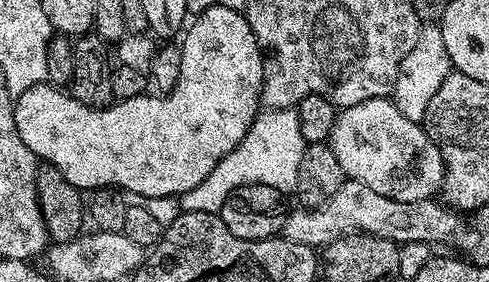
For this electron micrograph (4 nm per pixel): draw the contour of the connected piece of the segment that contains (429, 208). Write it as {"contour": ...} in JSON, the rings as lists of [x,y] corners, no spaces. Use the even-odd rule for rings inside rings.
{"contour":[[[347,179],[341,189],[337,189],[334,197],[319,207],[298,210],[292,210],[288,214],[281,232],[282,238],[316,249],[322,249],[345,235],[360,233],[388,239],[400,245],[422,243],[434,245],[436,248],[461,249],[468,244],[473,233],[468,220],[466,223],[463,220],[466,218],[460,212],[434,198],[425,201],[393,201],[393,197],[385,197],[377,193],[377,189],[369,189],[369,185],[361,185],[361,181],[356,179]]]}

